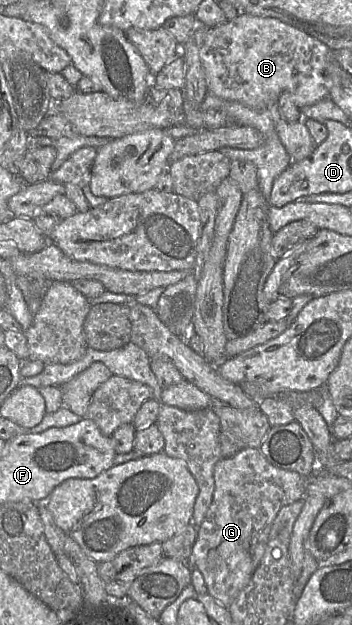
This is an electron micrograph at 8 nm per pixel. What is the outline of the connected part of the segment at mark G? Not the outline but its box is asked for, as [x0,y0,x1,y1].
[192,448,307,608]

